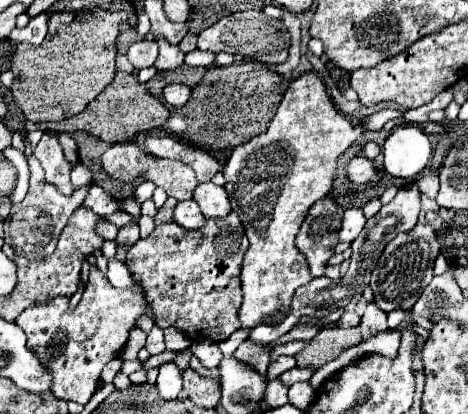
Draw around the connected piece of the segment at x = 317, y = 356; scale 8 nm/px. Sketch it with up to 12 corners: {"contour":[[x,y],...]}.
{"contour":[[322,327],[294,357],[320,369],[360,343],[358,327]]}

